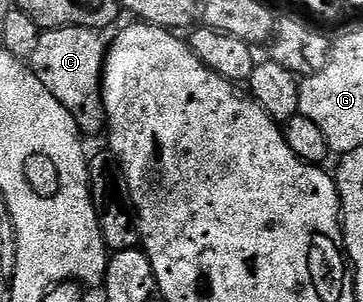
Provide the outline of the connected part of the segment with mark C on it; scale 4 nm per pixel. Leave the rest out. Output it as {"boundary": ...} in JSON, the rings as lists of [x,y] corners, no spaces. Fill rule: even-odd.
{"boundary":[[[61,27],[43,30],[36,53],[28,61],[30,70],[40,77],[44,89],[72,113],[83,136],[103,134],[106,131],[106,110],[102,100],[102,70],[106,64],[107,40],[102,40],[93,27]]]}

